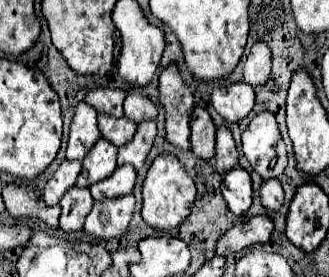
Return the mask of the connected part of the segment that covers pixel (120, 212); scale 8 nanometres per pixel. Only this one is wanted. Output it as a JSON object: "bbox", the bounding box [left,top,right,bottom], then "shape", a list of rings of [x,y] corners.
{"bbox":[85,194,135,238],"shape":[[[127,194],[115,200],[105,200],[105,202],[95,202],[93,210],[89,212],[85,220],[85,234],[91,238],[119,238],[127,232],[127,226],[133,218],[133,208],[135,208],[135,196]]]}

